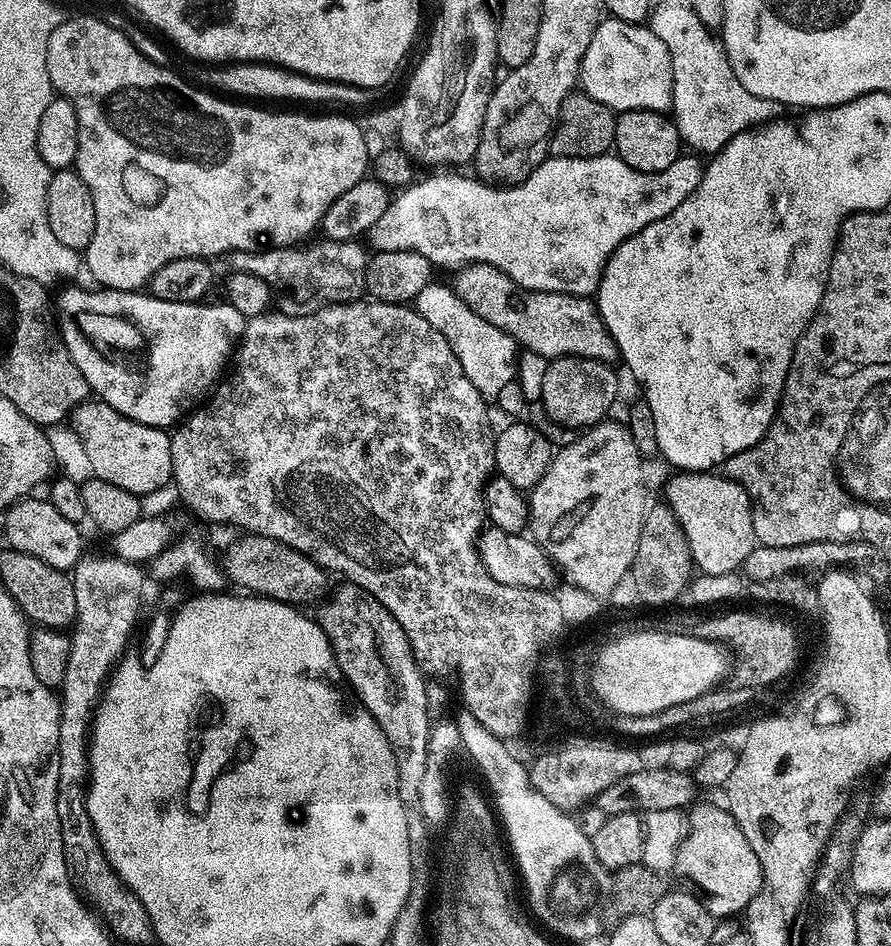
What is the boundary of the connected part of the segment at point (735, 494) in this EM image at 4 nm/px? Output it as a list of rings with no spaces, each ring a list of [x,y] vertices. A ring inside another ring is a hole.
[[[681,471],[668,484],[666,503],[680,521],[692,551],[692,563],[703,574],[730,574],[743,569],[747,555],[757,546],[752,521],[752,500],[748,492],[738,482],[723,474]]]

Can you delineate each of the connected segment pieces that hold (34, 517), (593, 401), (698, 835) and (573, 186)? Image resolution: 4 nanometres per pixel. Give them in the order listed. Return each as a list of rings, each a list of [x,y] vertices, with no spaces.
[[[25,497],[16,501],[11,508],[3,513],[4,536],[8,539],[7,547],[14,551],[22,551],[41,559],[52,567],[71,570],[80,561],[85,551],[84,540],[80,537],[81,525],[74,521],[67,521],[58,514],[58,510],[48,503],[47,499]]]
[[[581,356],[553,357],[546,368],[539,403],[547,416],[562,426],[582,430],[601,423],[618,394],[618,378],[611,368],[605,361]]]
[[[697,802],[687,809],[688,833],[678,846],[675,875],[680,875],[704,901],[706,910],[717,918],[739,917],[764,884],[758,854],[750,850],[746,834],[727,807]]]
[[[615,154],[583,156],[582,158],[549,155],[521,184],[500,187],[493,186],[491,183],[479,178],[473,178],[471,175],[469,175],[470,177],[459,176],[456,173],[459,171],[456,170],[444,170],[441,171],[444,172],[441,176],[428,176],[425,180],[420,181],[417,179],[415,182],[409,183],[403,190],[397,191],[400,193],[397,196],[395,193],[389,199],[382,218],[378,218],[378,222],[374,222],[374,226],[368,228],[366,240],[369,245],[371,245],[370,243],[373,244],[373,249],[376,252],[406,250],[414,254],[422,254],[422,258],[429,260],[433,266],[440,267],[441,264],[444,268],[452,268],[451,270],[467,263],[489,264],[498,270],[502,270],[502,274],[506,274],[514,282],[518,282],[518,286],[529,290],[565,292],[571,296],[591,297],[596,289],[600,287],[600,275],[603,274],[606,262],[612,257],[614,250],[618,250],[618,246],[622,246],[622,242],[626,242],[626,238],[630,238],[634,234],[638,234],[638,230],[650,226],[650,222],[658,222],[658,218],[666,218],[666,214],[670,214],[670,210],[682,206],[682,202],[686,202],[686,198],[690,194],[694,194],[694,190],[698,190],[702,164],[701,161],[698,162],[695,159],[699,160],[695,155],[681,154],[674,162],[670,162],[670,166],[666,166],[666,170],[643,172],[642,170],[634,170],[634,166],[622,162],[619,156]]]

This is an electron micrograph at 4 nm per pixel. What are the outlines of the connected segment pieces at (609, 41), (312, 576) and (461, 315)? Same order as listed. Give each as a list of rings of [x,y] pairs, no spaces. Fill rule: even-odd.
[[[601,19],[594,38],[590,38],[590,46],[586,46],[578,84],[590,98],[617,113],[630,110],[667,113],[672,107],[670,50],[666,50],[666,42],[643,23]]]
[[[240,534],[236,541],[224,552],[222,569],[229,585],[237,584],[237,589],[254,596],[265,596],[280,600],[283,604],[304,606],[307,600],[315,601],[321,595],[325,569],[314,563],[306,554],[278,542],[274,538]]]
[[[433,282],[422,286],[422,290],[416,295],[414,307],[446,342],[454,350],[458,362],[462,362],[462,370],[470,382],[474,382],[474,390],[484,396],[485,401],[495,401],[496,395],[502,391],[506,382],[517,379],[518,376],[518,345],[510,334],[498,330],[498,326],[490,326],[486,318],[478,318],[462,298],[451,287],[448,288],[439,282]]]

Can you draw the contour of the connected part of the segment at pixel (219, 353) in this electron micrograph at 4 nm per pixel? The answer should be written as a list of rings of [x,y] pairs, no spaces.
[[[76,286],[65,287],[68,289],[60,296],[58,327],[74,366],[82,370],[82,378],[86,378],[89,389],[99,399],[126,418],[146,426],[168,430],[185,419],[217,387],[244,333],[245,316],[227,302],[216,306],[162,302],[140,290],[116,292],[105,288],[83,292],[72,287]]]

